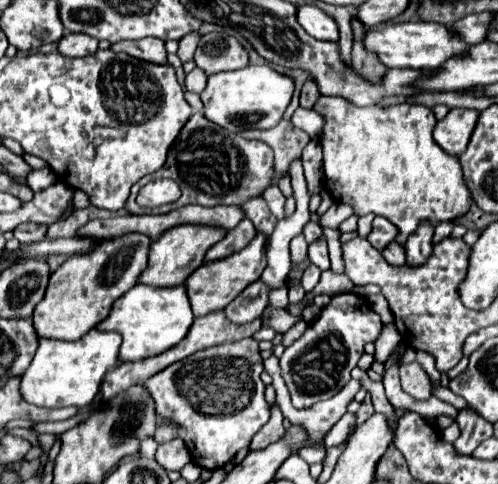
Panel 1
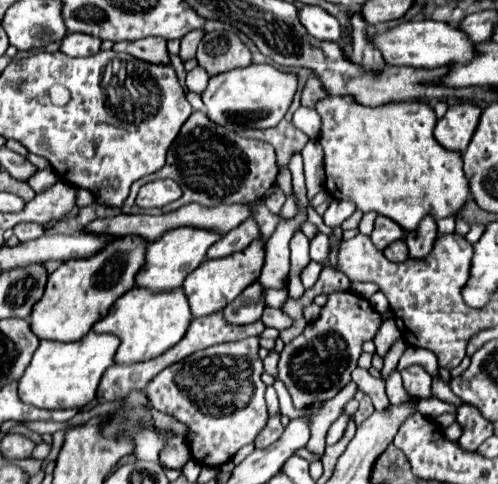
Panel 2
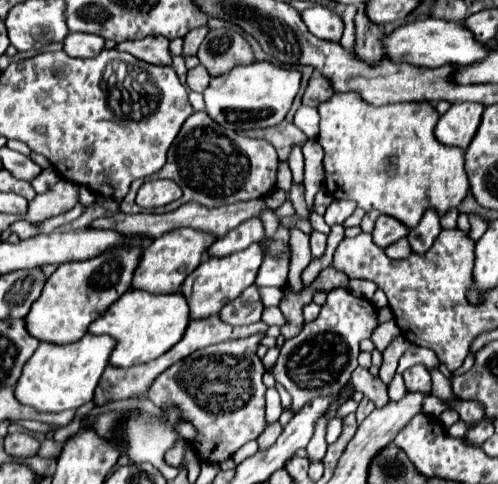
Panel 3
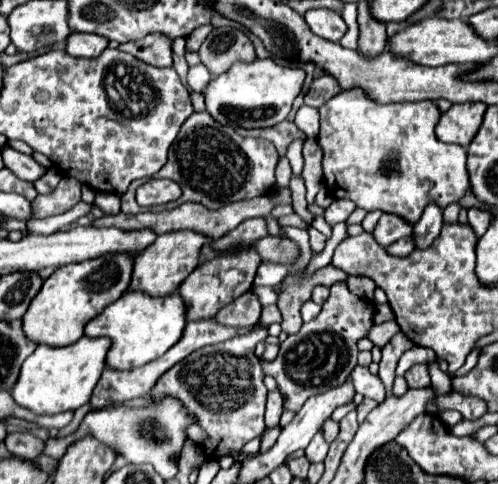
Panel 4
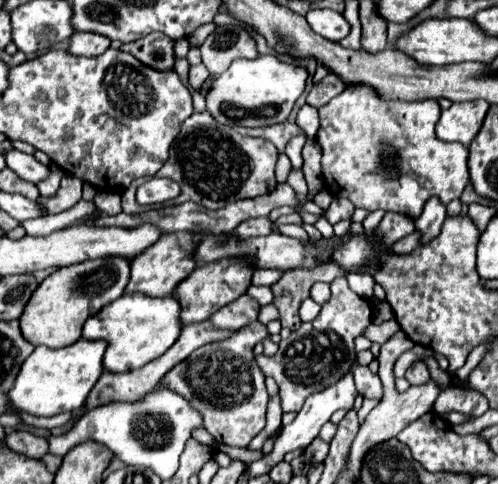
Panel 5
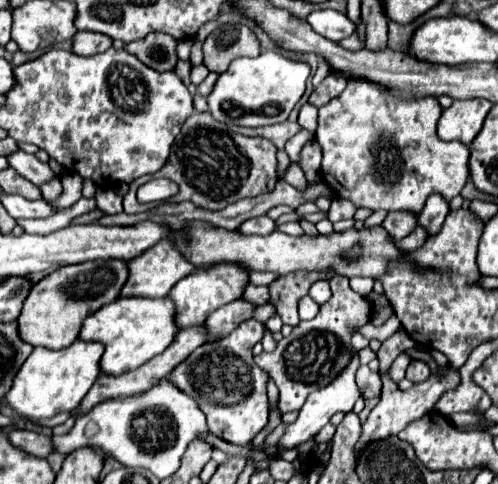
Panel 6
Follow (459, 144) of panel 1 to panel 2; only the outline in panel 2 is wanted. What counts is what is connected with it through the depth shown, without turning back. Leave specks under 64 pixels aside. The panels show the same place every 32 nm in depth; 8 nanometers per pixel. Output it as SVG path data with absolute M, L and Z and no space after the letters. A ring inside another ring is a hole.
M470 102L450 106L448 112L438 120L434 128L434 138L448 150L464 152L478 128L480 114L482 108Z

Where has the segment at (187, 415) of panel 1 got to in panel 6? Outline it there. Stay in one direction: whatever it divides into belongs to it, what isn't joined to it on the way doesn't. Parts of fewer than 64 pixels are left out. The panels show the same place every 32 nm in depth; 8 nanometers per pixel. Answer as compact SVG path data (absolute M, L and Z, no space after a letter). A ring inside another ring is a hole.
M246 320L226 338L196 348L188 360L178 364L168 376L178 388L184 388L184 392L200 404L210 432L230 444L248 444L268 424L266 384L270 376L252 360L252 346L260 342L262 334L262 322Z

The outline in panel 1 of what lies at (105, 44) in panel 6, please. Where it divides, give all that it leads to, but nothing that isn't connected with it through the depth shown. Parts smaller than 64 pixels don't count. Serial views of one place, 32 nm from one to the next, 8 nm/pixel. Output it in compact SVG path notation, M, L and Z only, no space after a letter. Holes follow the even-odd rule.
M64 34L58 50L64 56L90 56L98 50L98 40L92 36L82 36L82 34Z

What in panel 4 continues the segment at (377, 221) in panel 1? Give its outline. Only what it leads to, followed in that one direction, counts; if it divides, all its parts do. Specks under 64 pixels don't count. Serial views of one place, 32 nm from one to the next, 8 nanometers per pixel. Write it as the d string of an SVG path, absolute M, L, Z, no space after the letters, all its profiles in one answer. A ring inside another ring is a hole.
M384 214L380 218L380 222L376 224L372 234L374 234L374 240L380 246L388 248L392 242L396 242L404 236L410 236L412 234L412 224L406 222L404 218L400 220L400 216L396 216L396 214Z

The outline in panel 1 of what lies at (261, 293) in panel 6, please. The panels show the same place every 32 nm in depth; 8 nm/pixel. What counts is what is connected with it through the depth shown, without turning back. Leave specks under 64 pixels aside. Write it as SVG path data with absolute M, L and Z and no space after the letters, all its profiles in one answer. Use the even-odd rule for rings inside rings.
M278 288L278 290L270 290L268 294L268 302L272 308L286 308L288 304L288 288Z

